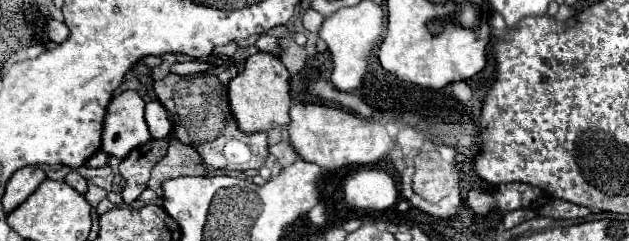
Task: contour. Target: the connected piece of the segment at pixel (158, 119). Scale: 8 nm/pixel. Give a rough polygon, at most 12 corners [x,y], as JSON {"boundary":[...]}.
{"boundary":[[160,102],[146,104],[146,124],[154,140],[164,140],[172,122]]}

